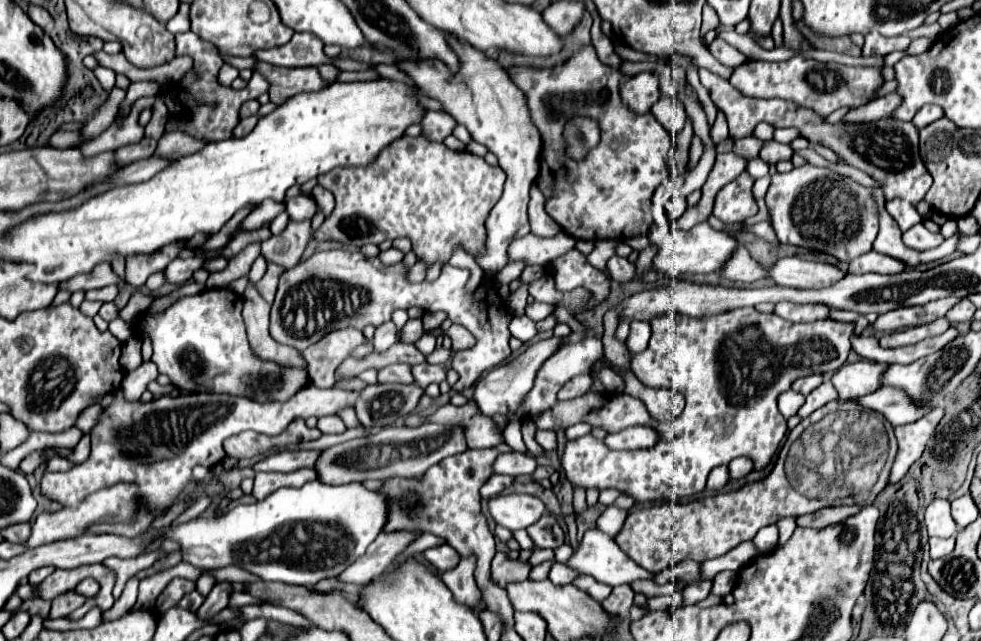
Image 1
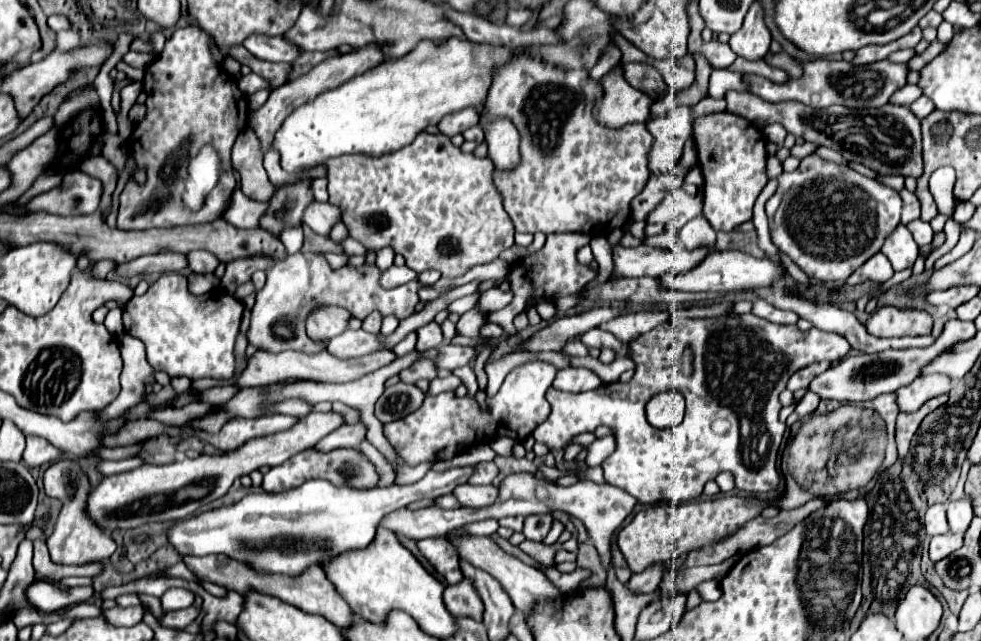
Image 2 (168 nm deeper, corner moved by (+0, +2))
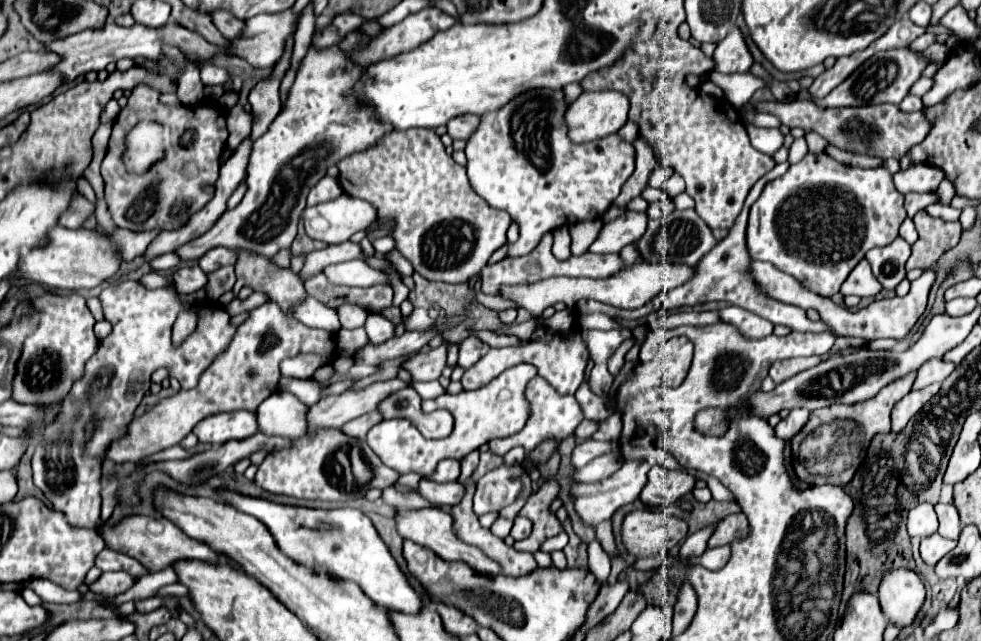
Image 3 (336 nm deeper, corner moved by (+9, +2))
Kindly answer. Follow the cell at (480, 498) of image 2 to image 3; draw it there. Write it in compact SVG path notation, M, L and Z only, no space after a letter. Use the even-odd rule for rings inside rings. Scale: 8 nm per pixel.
M422 476L418 482L418 494L432 504L450 504L452 506L452 504L460 502L464 488L460 486L460 482L440 484L440 482L434 482L434 480Z

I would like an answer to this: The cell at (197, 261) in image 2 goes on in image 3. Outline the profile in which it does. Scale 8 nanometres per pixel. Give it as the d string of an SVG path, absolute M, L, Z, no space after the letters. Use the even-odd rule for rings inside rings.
M214 248L214 250L206 252L206 254L200 258L198 264L200 264L200 268L208 274L208 272L212 272L212 270L218 270L218 268L226 266L226 264L234 266L236 262L234 262L234 252L232 252L230 248Z

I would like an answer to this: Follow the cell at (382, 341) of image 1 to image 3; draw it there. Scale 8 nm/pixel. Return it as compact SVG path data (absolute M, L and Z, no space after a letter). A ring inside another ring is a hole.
M356 304L338 306L336 312L338 312L342 328L360 328L360 326L364 326L364 320L368 316L368 312L362 306L356 306Z

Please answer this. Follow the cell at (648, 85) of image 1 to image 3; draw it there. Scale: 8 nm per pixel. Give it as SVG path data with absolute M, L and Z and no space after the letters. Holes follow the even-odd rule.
M614 90L582 92L566 108L566 126L572 142L592 142L618 132L628 120L630 102Z

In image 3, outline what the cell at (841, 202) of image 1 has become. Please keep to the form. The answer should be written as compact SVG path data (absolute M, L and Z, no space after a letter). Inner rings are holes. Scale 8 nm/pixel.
M808 152L800 162L792 164L784 176L770 182L750 208L746 248L750 250L752 260L774 264L778 270L796 278L806 290L820 296L834 296L870 248L882 248L898 236L898 228L904 218L904 194L894 188L892 174L886 168L864 170L858 166L844 166L824 152Z

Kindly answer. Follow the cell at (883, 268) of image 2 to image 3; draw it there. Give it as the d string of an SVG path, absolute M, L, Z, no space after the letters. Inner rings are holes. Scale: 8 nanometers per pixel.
M860 260L856 268L850 272L850 276L842 284L842 294L856 294L856 296L876 296L882 290L878 280L874 278L870 264L866 260Z

